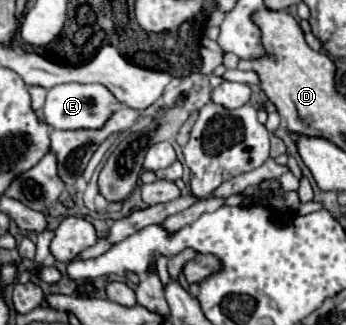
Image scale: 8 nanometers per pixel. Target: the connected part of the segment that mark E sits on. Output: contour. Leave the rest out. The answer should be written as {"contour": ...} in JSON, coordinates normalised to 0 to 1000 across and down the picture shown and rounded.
{"contour":[[[194,255],[142,274],[124,348],[130,348],[130,378],[142,378],[153,397],[286,397],[298,391],[298,378],[315,366],[321,342],[338,323],[344,317],[332,311],[332,298],[298,262]]]}

